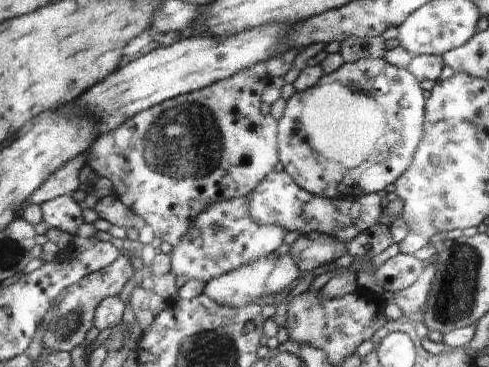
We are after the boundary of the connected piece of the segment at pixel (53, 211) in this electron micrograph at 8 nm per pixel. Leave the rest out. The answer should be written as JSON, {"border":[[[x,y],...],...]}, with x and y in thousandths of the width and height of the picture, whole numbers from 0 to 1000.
{"border":[[[143,531],[98,545],[80,567],[88,602],[98,616],[139,632],[147,643],[155,640],[155,627],[172,608],[166,556]]]}

